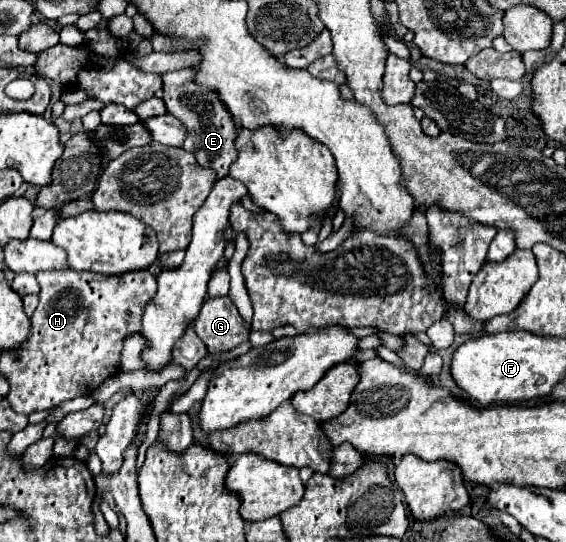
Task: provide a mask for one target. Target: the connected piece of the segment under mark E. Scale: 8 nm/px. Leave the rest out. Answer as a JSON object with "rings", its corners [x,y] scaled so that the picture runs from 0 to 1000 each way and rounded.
{"rings":[[[341,125],[284,137],[288,188],[295,196],[295,207],[316,218],[334,240],[334,251],[323,262],[323,273],[337,277],[359,310],[373,310],[380,314],[383,328],[394,328],[405,321],[405,306],[419,295],[419,277],[415,277],[419,236],[415,236],[412,218],[398,203],[398,196],[387,188],[383,173],[345,155],[341,140],[345,140]]]}

